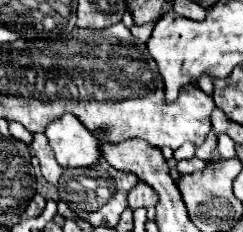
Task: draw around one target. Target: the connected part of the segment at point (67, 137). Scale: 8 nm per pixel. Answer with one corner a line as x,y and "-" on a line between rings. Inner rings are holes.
66,113
54,119
45,135
62,168
88,168
100,158
96,136
84,128
84,124
80,124
73,114

